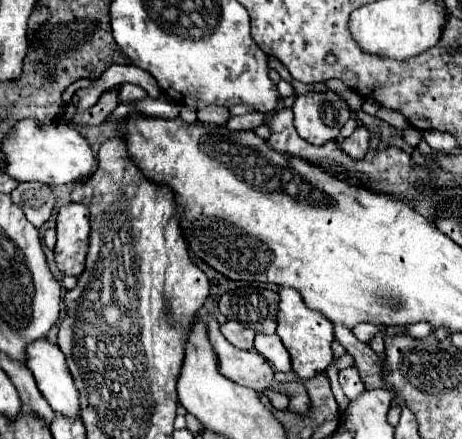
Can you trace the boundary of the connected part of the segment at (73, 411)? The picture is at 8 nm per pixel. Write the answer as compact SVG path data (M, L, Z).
M47 340L31 344L31 360L27 362L27 368L33 372L39 392L43 392L43 398L57 414L79 418L79 390L71 378L63 352L55 344L49 344Z

